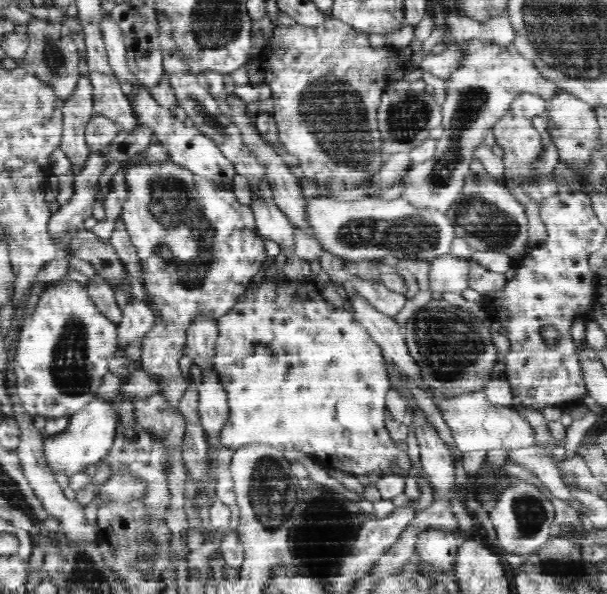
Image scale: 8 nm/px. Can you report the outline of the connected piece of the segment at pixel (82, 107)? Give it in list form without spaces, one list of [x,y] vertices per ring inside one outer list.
[[[80,75],[76,89],[64,104],[64,130],[60,148],[77,175],[87,164],[91,150],[86,144],[85,130],[93,116],[94,88],[90,78]]]

